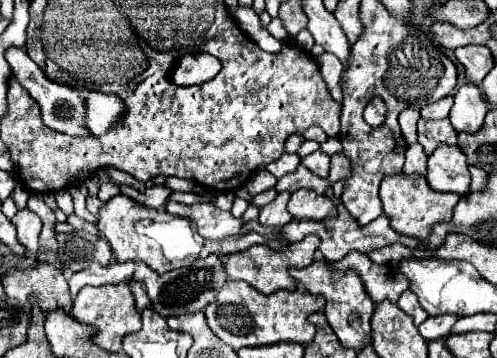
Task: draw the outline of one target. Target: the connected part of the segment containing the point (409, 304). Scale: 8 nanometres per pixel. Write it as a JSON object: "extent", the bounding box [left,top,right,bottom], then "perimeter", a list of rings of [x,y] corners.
{"extent":[398,291,428,325],"perimeter":[[[404,291],[404,293],[400,295],[398,307],[414,319],[414,325],[420,325],[420,323],[428,317],[428,313],[418,305],[418,299],[416,299],[414,293],[410,293],[410,291]]]}

